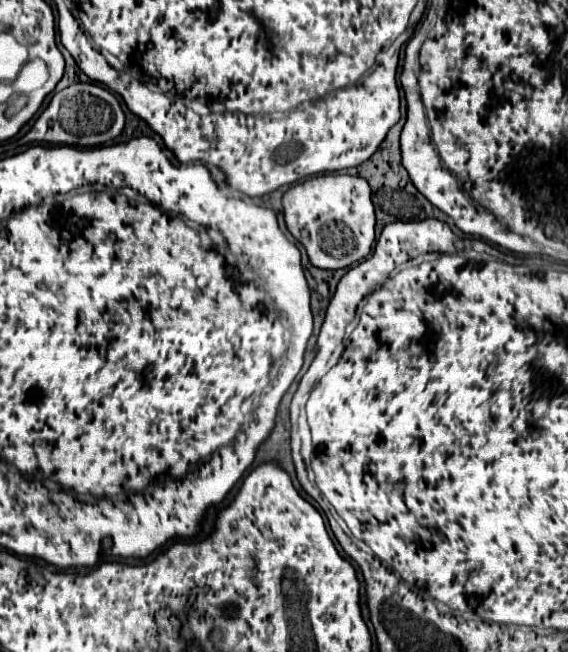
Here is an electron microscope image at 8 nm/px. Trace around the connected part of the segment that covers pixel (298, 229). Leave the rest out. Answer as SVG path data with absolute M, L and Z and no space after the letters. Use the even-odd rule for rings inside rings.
M323 174L307 178L305 182L299 182L285 192L283 210L289 232L305 246L313 266L323 270L339 270L369 256L371 246L375 242L375 206L371 202L371 188L361 176Z

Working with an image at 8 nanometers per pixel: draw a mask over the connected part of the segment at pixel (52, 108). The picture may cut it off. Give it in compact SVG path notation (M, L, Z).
M71 84L69 88L55 92L47 108L35 120L31 130L25 134L25 144L29 142L55 142L67 146L103 146L121 134L125 116L119 100L103 86L97 84Z

